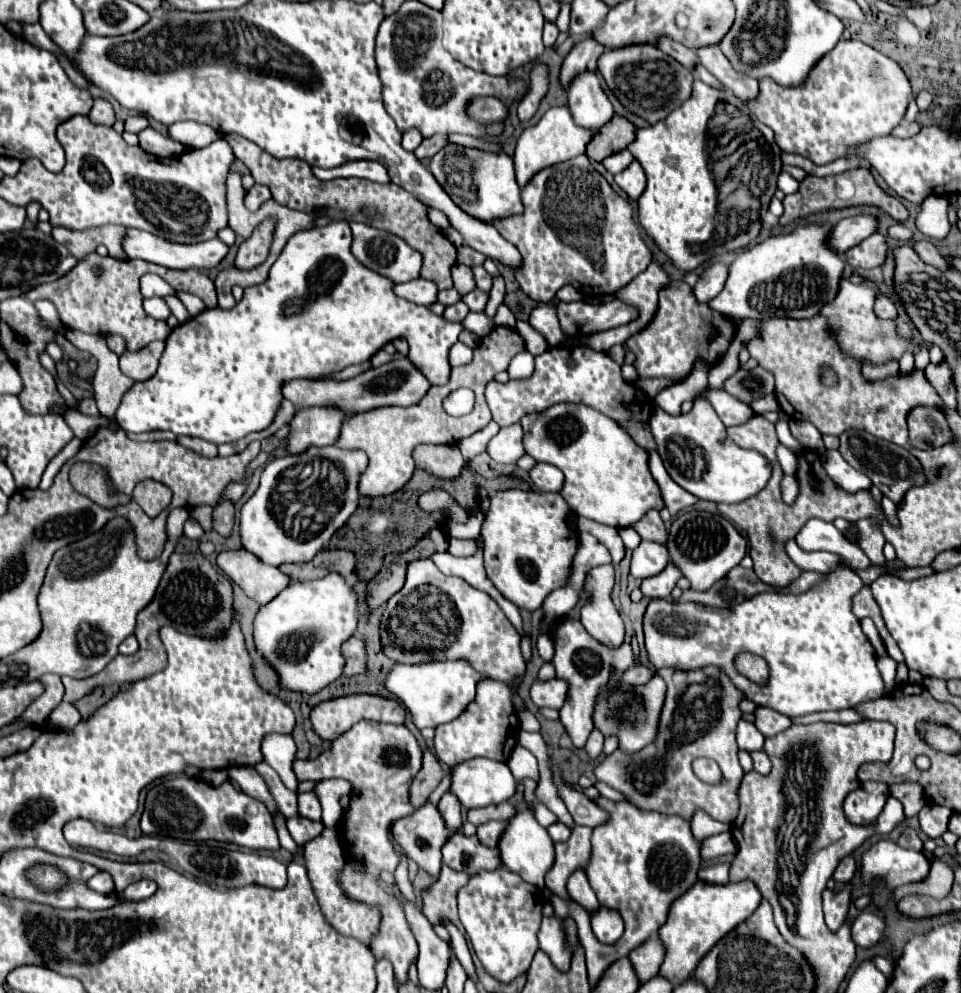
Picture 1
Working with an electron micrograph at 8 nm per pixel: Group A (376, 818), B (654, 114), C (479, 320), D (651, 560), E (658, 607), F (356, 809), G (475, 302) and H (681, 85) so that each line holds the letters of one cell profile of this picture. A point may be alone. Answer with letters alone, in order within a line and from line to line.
A F
B H
C
D
E
G

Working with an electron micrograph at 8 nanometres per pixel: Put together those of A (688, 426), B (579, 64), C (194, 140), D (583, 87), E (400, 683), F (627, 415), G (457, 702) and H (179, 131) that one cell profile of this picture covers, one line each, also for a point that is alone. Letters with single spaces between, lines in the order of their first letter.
A
B
C H
D
E G
F

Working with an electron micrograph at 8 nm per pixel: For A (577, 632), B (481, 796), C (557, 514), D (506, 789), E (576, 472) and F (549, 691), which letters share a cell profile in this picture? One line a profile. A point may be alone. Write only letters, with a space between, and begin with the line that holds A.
A
B D
C
E
F

